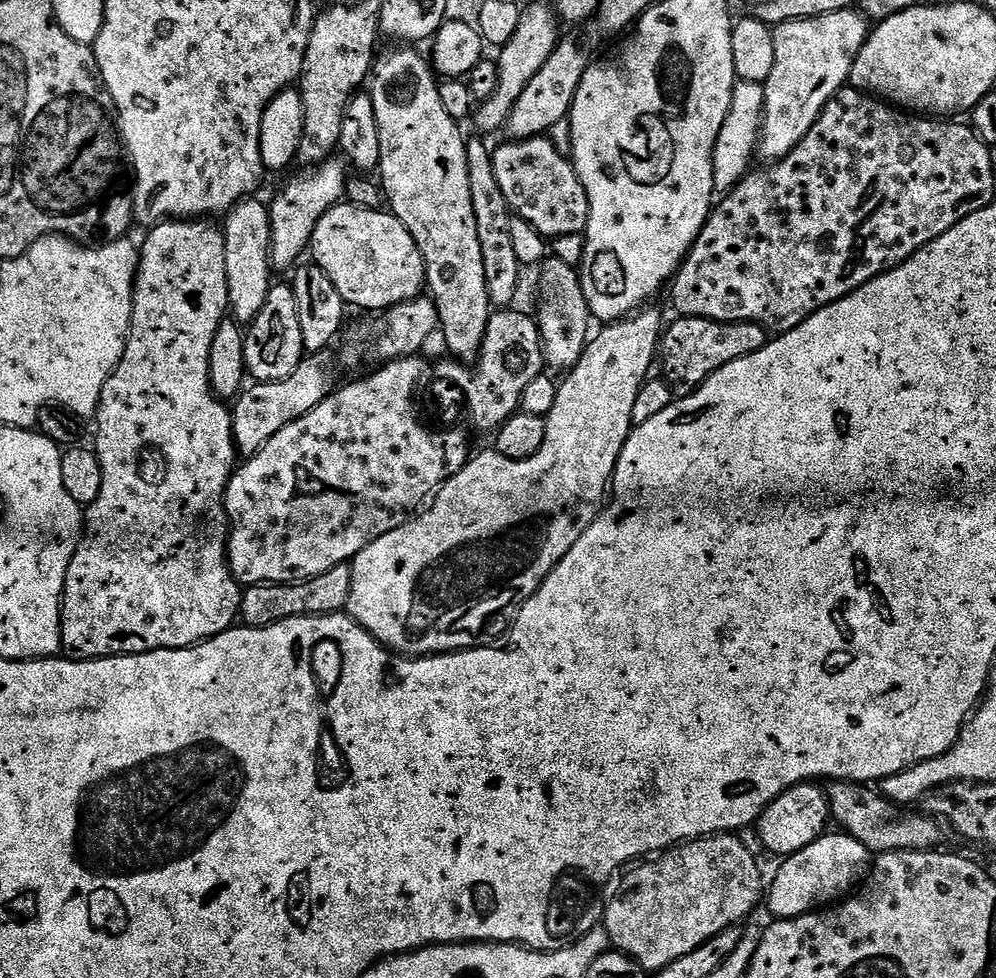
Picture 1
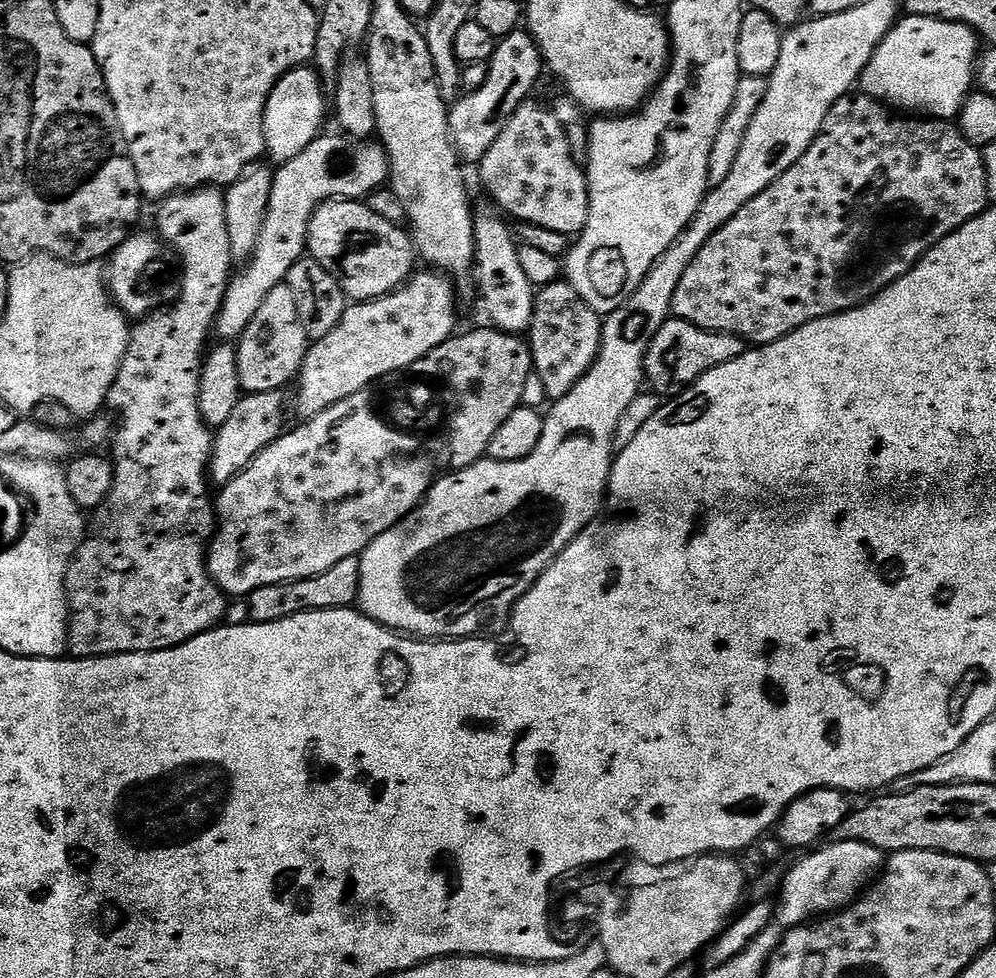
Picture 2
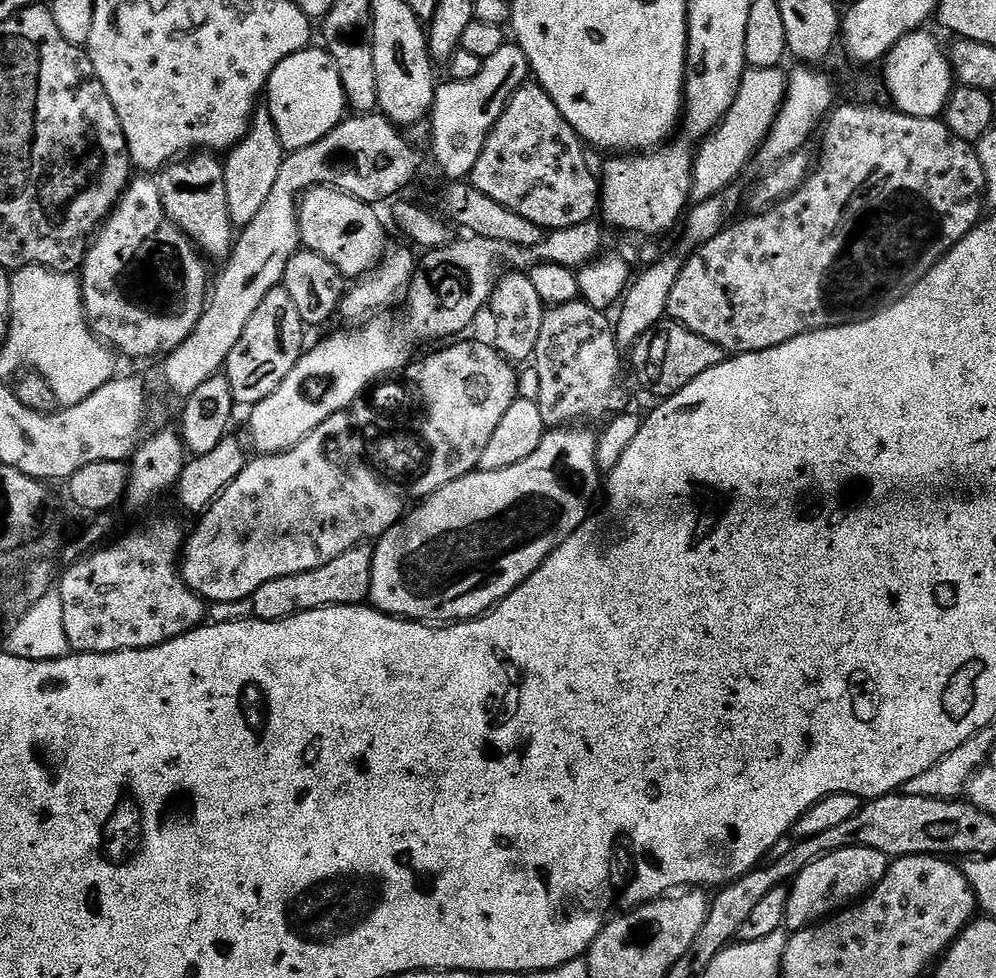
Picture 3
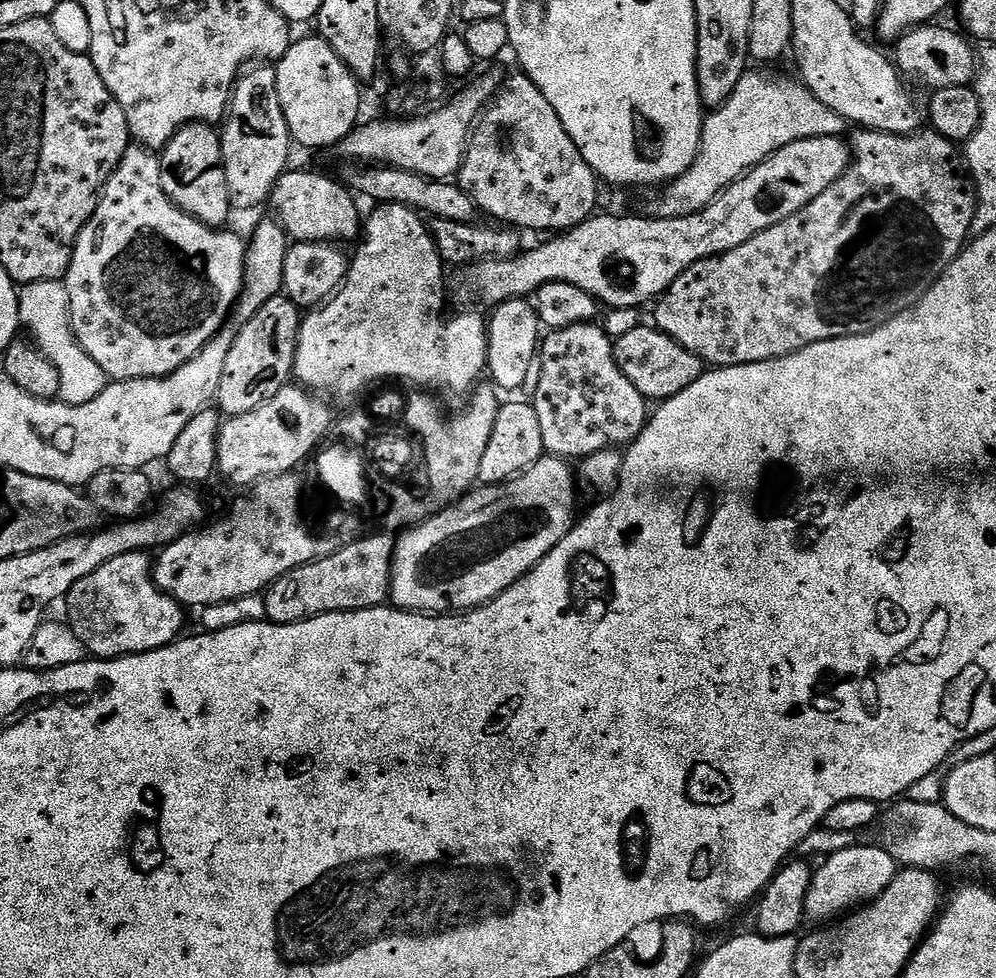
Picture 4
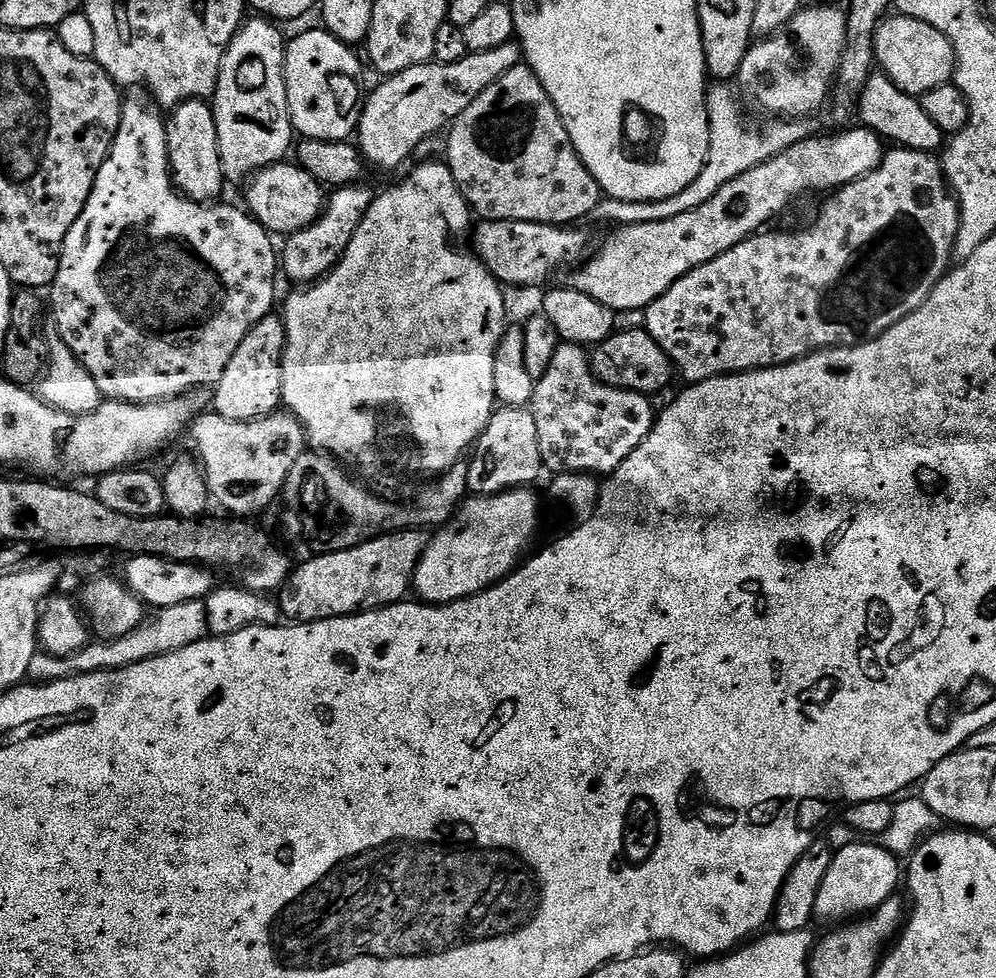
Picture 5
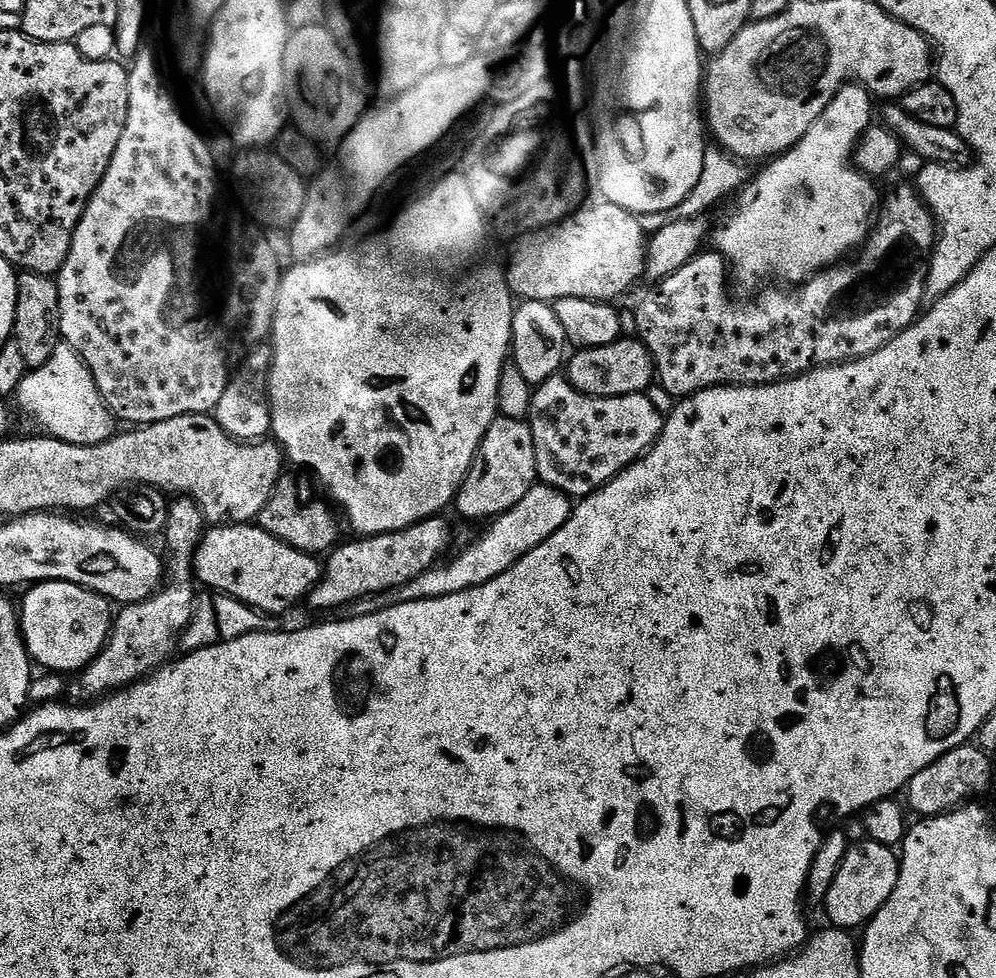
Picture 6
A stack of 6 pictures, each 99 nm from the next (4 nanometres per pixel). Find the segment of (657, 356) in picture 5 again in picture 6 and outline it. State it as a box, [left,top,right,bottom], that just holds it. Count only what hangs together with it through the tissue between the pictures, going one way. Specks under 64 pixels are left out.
[566,338,657,396]

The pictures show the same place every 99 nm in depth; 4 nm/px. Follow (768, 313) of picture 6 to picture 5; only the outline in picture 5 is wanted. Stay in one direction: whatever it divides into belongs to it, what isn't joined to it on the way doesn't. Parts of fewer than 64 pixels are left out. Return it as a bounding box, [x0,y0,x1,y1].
[643,147,960,385]

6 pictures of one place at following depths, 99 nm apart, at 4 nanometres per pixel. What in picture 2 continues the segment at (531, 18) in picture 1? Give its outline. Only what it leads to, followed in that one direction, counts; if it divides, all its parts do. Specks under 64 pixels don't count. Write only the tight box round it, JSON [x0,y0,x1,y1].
[448,30,542,165]

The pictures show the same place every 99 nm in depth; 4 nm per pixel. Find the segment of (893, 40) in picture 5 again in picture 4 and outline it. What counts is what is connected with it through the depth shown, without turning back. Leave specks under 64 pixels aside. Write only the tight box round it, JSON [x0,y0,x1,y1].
[894,22,978,90]

